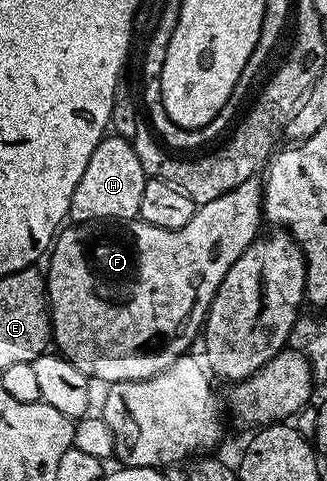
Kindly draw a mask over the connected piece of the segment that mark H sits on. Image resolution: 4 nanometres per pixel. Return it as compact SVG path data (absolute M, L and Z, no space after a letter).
M114 134L104 136L97 150L93 150L89 158L89 166L85 166L85 174L81 174L81 182L77 182L77 190L73 194L69 213L70 219L75 222L134 221L139 215L141 193L145 191L148 179L130 140Z

